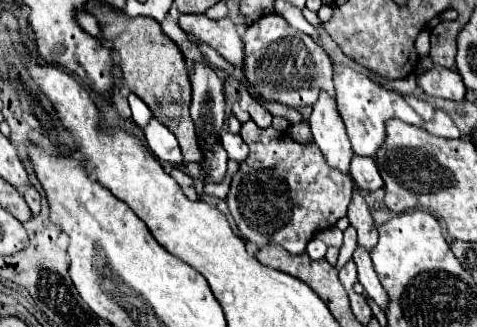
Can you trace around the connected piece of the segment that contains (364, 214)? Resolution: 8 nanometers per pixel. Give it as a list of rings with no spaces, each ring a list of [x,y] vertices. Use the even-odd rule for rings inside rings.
[[[353,195],[353,201],[347,211],[347,219],[359,233],[359,239],[357,239],[359,247],[371,251],[375,247],[375,241],[379,239],[379,233],[377,233],[377,225],[371,217],[371,211],[369,211],[363,195]]]

